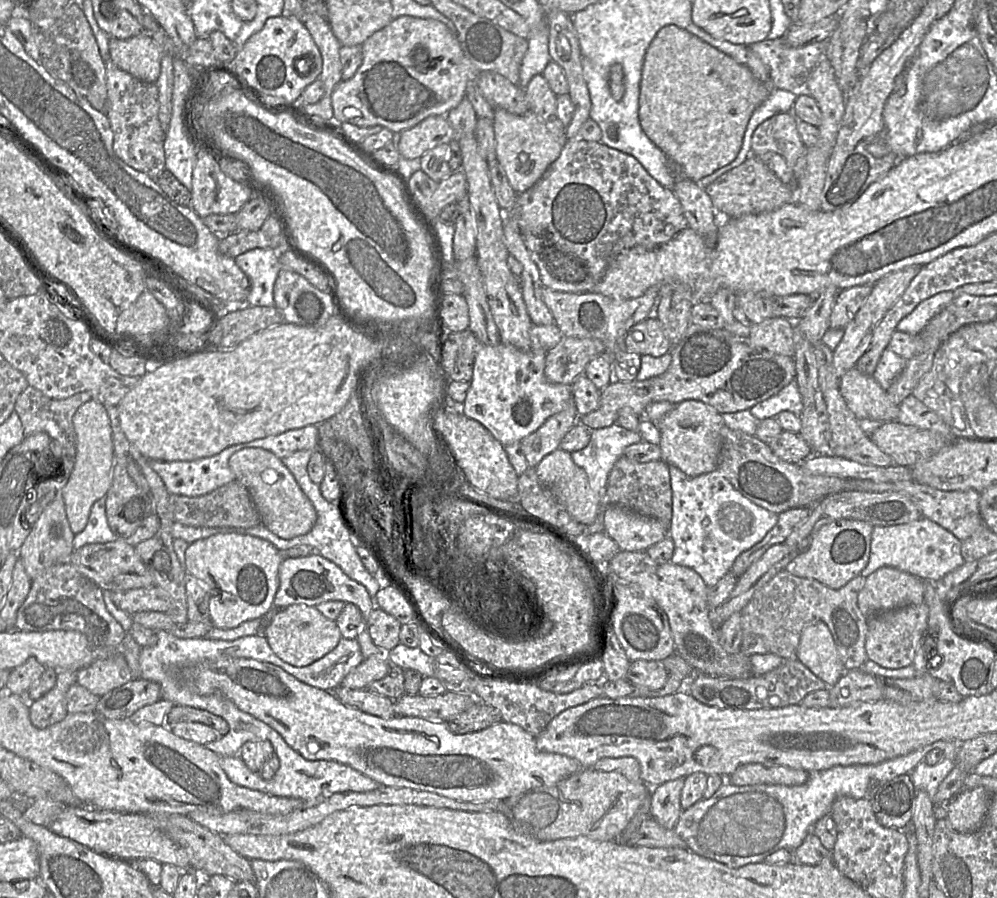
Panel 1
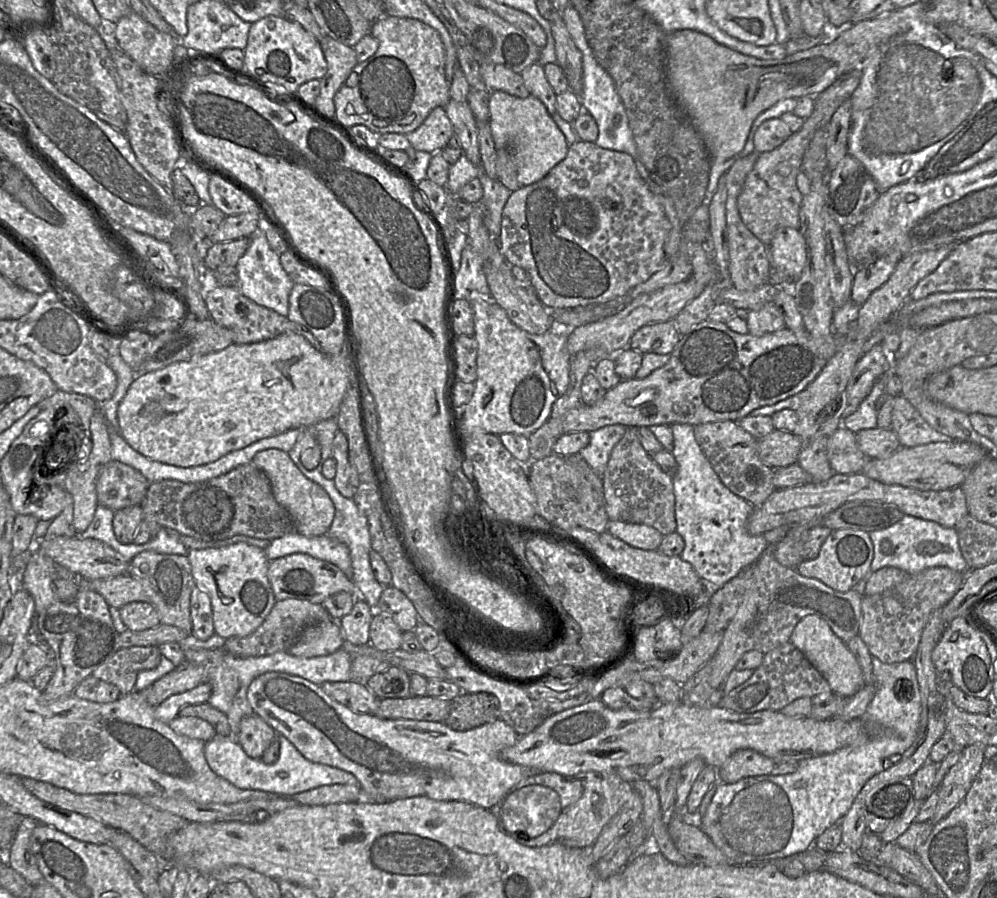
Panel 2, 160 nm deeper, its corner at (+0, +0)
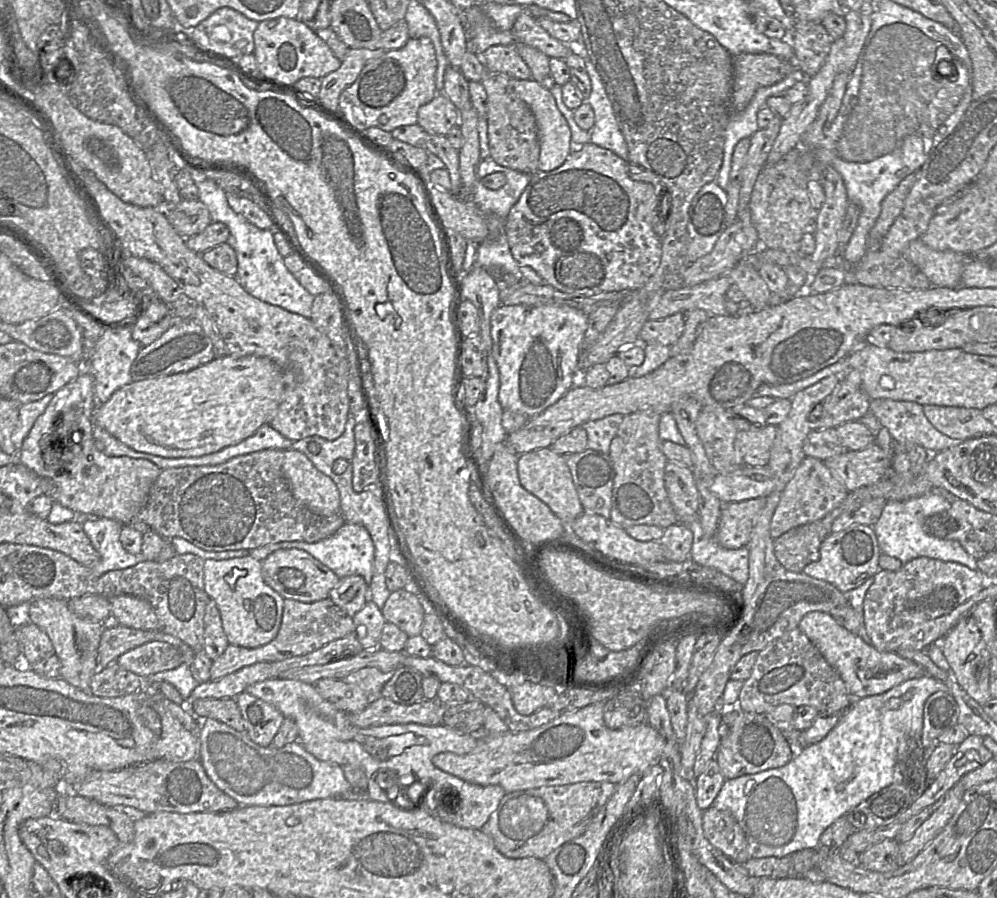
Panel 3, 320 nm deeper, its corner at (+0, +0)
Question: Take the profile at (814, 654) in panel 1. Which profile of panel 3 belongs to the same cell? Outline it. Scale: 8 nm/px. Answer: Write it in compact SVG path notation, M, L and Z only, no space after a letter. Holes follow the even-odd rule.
M809 612L801 619L798 629L810 639L839 674L852 700L883 694L907 680L927 675L921 666L899 656L896 652L881 652L872 644L867 644L858 634L837 623L829 613Z

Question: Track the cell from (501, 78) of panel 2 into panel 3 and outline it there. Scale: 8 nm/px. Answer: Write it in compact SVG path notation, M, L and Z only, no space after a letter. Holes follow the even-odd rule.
M514 44L490 46L481 57L485 68L489 71L505 73L512 79L532 79L530 68Z

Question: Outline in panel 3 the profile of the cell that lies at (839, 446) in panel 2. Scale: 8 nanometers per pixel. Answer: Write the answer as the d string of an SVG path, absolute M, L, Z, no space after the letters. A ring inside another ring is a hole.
M824 428L811 431L804 442L803 450L805 456L814 457L821 461L825 461L828 458L842 454L845 451L853 451L853 450L846 450L845 447L842 445L836 428Z

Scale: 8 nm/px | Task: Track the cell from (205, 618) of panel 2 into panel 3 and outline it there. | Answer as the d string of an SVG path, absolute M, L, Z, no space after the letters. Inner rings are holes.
M210 600L204 614L203 652L212 660L218 658L230 643L224 633L220 612L214 600Z

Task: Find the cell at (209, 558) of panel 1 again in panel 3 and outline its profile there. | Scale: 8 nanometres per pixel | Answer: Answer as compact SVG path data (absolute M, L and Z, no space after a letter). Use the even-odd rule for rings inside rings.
M250 555L204 560L204 588L218 607L230 644L255 648L275 638L281 624L284 598L264 581L259 560Z

